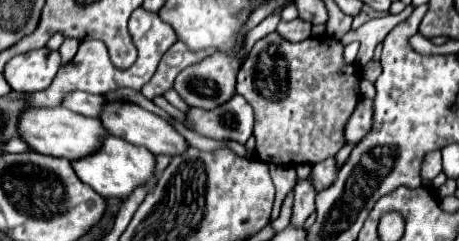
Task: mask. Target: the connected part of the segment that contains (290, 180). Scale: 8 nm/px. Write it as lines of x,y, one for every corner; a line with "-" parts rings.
269,166
269,170
271,170
273,184
275,184
275,188
277,188
275,204
273,204
273,212
271,212
271,222
273,222
273,220
279,216
283,198
285,198
287,192
293,190
293,186
297,184
297,174
295,174
295,168
287,168
287,166

